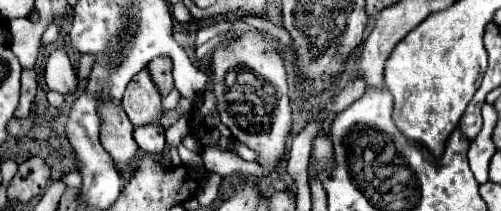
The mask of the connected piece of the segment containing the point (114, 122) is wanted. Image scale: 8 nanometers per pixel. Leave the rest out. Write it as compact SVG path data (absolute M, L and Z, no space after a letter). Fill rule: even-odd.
M103 106L103 134L101 144L111 154L119 168L135 160L139 144L133 138L133 126L121 106Z

